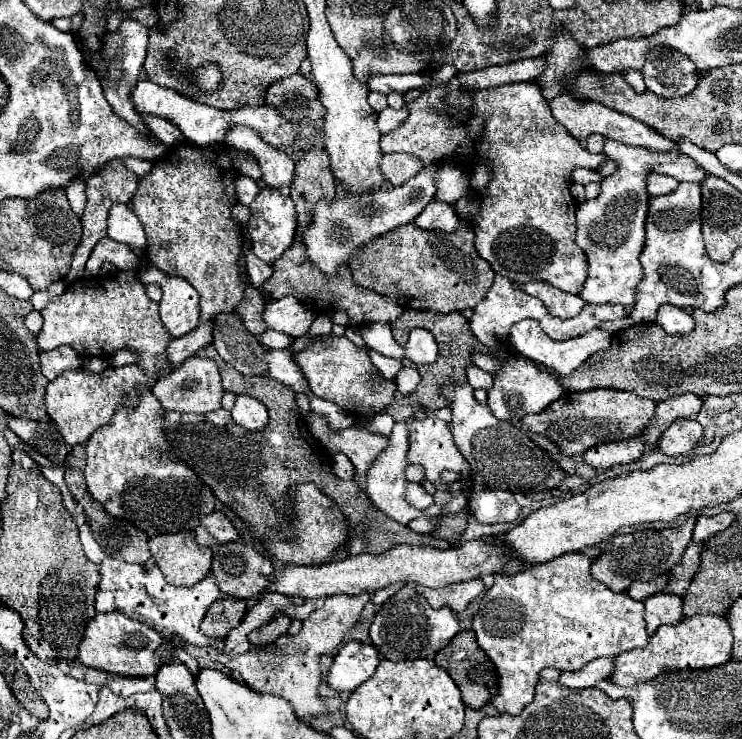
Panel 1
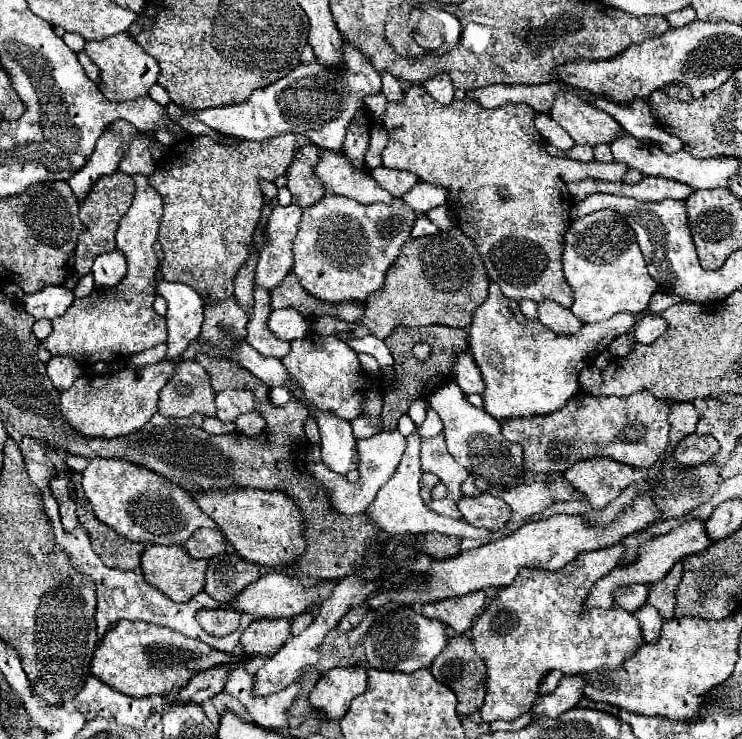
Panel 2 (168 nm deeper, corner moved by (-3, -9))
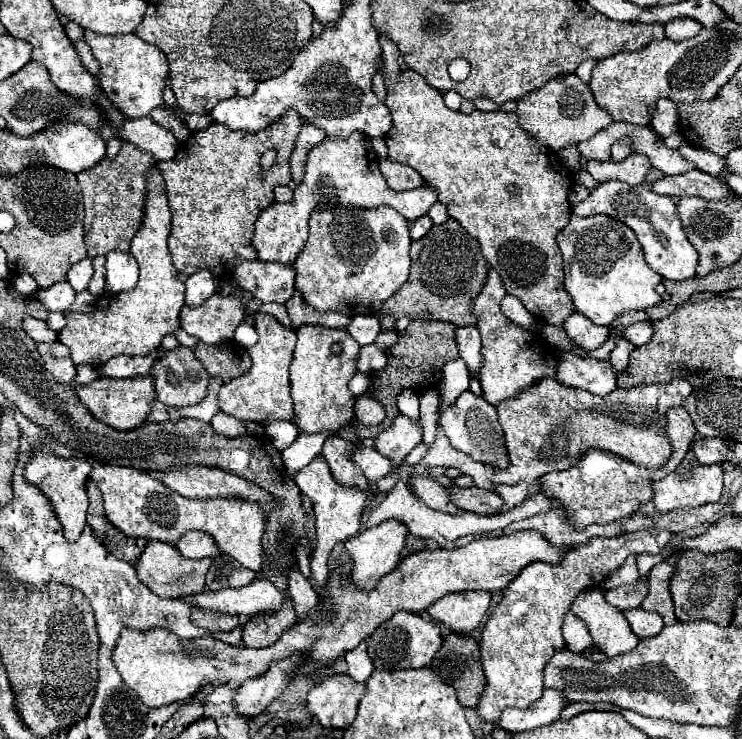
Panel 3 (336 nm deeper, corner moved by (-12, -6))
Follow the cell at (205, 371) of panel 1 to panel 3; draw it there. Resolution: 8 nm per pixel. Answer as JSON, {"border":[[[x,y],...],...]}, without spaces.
{"border":[[[178,347],[174,351],[164,351],[160,353],[160,357],[156,359],[154,367],[152,367],[152,377],[154,377],[154,385],[156,385],[156,393],[158,393],[158,401],[168,405],[168,407],[188,407],[188,405],[198,405],[206,391],[208,391],[208,383],[210,383],[210,375],[204,369],[204,365],[196,359],[194,351],[188,347]]]}

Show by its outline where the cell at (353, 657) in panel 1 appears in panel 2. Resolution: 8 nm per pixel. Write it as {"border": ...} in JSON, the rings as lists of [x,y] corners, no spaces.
{"border":[[[333,668],[319,678],[309,702],[313,708],[325,714],[325,720],[343,718],[355,696],[363,694],[367,686],[365,668]]]}

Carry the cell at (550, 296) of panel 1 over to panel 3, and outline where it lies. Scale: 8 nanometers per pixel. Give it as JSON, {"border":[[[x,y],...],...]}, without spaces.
{"border":[[[574,311],[566,321],[564,321],[564,331],[572,339],[574,345],[582,347],[584,351],[598,349],[606,339],[608,339],[608,327],[598,327],[590,323],[582,313]]]}

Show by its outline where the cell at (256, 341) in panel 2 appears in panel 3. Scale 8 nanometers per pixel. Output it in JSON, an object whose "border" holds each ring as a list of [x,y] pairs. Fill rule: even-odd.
{"border":[[[256,311],[254,327],[258,331],[258,343],[248,349],[252,357],[252,369],[220,387],[218,405],[224,413],[240,419],[254,421],[260,425],[268,425],[276,419],[292,419],[294,407],[290,397],[290,381],[288,381],[288,365],[292,361],[292,351],[296,345],[296,333],[284,325],[280,325],[272,315]],[[264,421],[264,423],[262,423]]]}

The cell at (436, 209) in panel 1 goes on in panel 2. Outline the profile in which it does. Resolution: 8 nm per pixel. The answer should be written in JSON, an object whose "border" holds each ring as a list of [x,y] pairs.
{"border":[[[419,216],[415,220],[415,226],[411,230],[411,238],[419,238],[419,236],[429,236],[429,234],[435,234],[439,232],[439,228],[427,218],[427,216]]]}

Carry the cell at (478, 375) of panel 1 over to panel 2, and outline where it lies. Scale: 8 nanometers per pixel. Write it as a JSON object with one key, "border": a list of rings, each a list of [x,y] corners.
{"border":[[[463,350],[457,354],[455,364],[453,364],[453,374],[455,374],[455,384],[465,392],[465,394],[481,394],[485,388],[485,382],[481,378],[481,372],[471,358],[469,350]]]}

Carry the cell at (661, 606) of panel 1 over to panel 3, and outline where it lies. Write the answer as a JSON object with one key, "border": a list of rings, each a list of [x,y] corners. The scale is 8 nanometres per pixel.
{"border":[[[638,607],[638,609],[624,611],[624,615],[628,617],[628,623],[630,623],[630,627],[632,627],[632,631],[636,633],[638,639],[654,637],[664,627],[664,621],[662,621],[660,615],[656,615],[656,611],[646,611],[646,609]]]}

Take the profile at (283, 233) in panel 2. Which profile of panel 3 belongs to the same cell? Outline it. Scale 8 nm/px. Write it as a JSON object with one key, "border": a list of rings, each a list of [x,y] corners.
{"border":[[[246,261],[236,271],[236,281],[262,303],[284,303],[294,291],[294,267],[278,261]]]}

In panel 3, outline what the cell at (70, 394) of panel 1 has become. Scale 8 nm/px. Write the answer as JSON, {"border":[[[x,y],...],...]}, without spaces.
{"border":[[[152,375],[144,377],[130,377],[130,379],[112,379],[112,377],[98,377],[92,383],[76,385],[76,393],[80,403],[102,423],[114,427],[116,431],[128,431],[142,425],[150,411],[152,403],[156,401],[156,387]]]}

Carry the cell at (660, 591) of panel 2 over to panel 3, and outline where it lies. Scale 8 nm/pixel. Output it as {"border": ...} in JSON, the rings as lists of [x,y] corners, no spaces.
{"border":[[[668,561],[658,563],[650,575],[648,575],[648,585],[650,585],[650,593],[642,603],[642,609],[650,609],[662,615],[666,625],[676,623],[676,615],[674,615],[674,601],[670,595],[670,579],[672,573],[676,573],[676,567],[670,565]]]}

